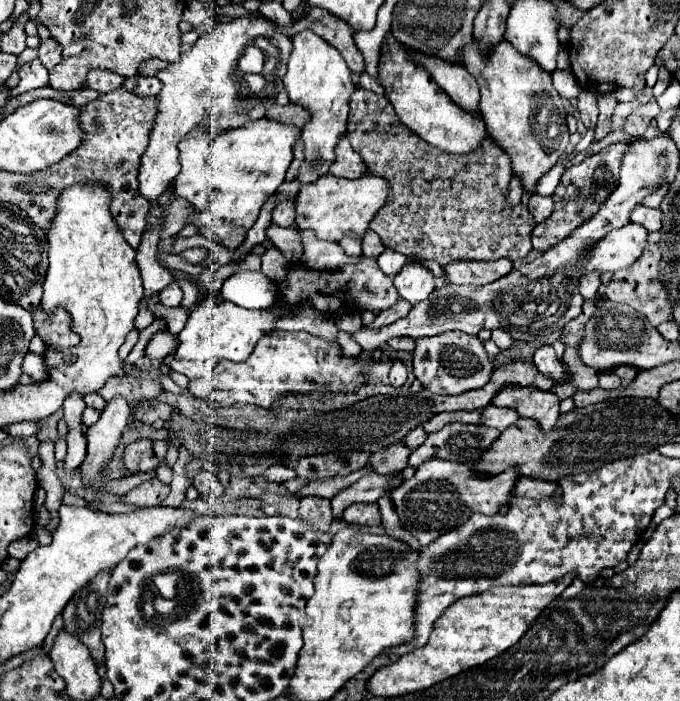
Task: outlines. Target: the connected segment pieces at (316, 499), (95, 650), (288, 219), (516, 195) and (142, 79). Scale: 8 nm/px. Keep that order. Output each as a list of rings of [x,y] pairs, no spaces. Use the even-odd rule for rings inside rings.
[[[304,496],[300,498],[300,522],[306,526],[312,526],[320,532],[328,532],[330,526],[334,524],[334,514],[328,498],[320,496]]]
[[[102,572],[96,576],[84,592],[76,592],[72,600],[66,604],[62,618],[64,630],[74,634],[84,646],[88,646],[92,660],[102,666],[104,664],[104,644],[100,640],[100,624],[102,624],[102,610],[106,604],[106,588],[108,588],[110,572]]]
[[[286,200],[286,202],[278,202],[274,208],[274,216],[272,222],[278,226],[294,226],[294,218],[296,218],[296,202],[294,200]]]
[[[514,176],[514,180],[510,182],[510,188],[508,188],[508,200],[510,204],[518,204],[520,198],[522,198],[522,182],[520,182],[520,176]]]
[[[130,76],[124,80],[124,88],[128,88],[130,92],[138,94],[138,96],[156,96],[160,92],[160,80],[156,76],[146,78],[146,76]]]

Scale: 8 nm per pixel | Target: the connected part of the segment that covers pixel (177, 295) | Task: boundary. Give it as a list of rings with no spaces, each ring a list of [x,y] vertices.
[[[172,282],[168,288],[164,288],[160,292],[160,302],[164,302],[164,306],[172,308],[172,306],[178,306],[182,302],[182,290],[176,282]]]

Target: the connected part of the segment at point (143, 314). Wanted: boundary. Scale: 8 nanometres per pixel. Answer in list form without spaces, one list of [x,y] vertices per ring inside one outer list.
[[[142,300],[140,304],[142,304],[142,306],[140,306],[140,314],[136,316],[136,324],[134,324],[134,326],[136,326],[138,330],[144,330],[144,328],[148,328],[148,326],[154,322],[154,314],[146,308],[146,300]]]

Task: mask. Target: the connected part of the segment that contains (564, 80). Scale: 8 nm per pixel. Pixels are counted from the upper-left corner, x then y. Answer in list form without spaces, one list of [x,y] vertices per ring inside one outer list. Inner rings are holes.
[[[554,70],[552,72],[552,82],[554,82],[554,88],[558,90],[560,96],[564,98],[578,98],[578,94],[582,92],[582,88],[578,86],[578,82],[574,80],[572,72],[570,70]]]

